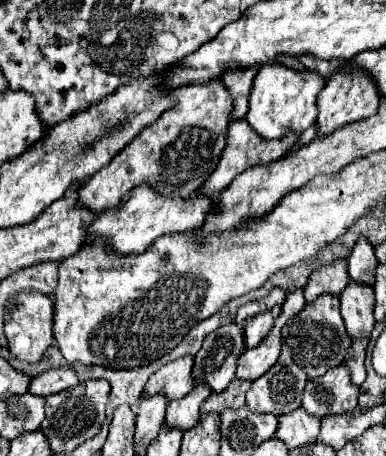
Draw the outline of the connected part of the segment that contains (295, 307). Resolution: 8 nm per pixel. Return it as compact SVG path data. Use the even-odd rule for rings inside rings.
M289 292L287 300L283 302L283 312L281 312L281 316L277 320L289 320L289 318L297 316L305 304L307 302L303 298L303 292Z

